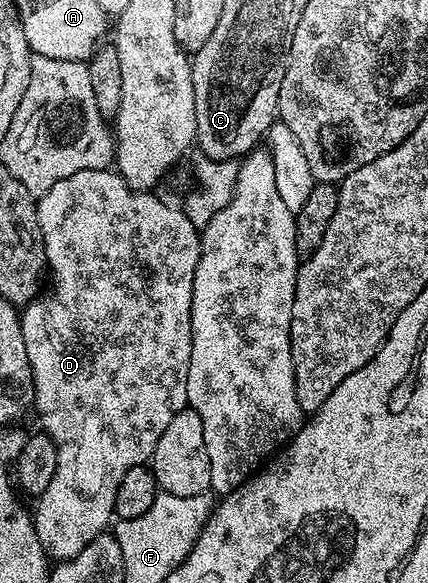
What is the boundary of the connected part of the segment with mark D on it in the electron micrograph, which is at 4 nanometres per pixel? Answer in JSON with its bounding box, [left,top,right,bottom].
[21,169,201,561]

